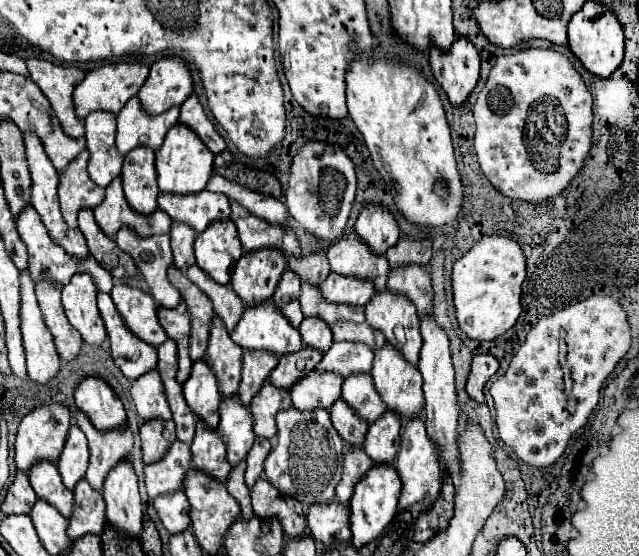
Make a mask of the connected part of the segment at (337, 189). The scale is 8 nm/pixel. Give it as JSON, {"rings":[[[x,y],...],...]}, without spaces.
{"rings":[[[306,141],[294,155],[290,165],[290,185],[286,191],[286,207],[290,215],[312,235],[336,241],[350,215],[356,193],[356,171],[350,157],[338,147],[322,141]]]}

